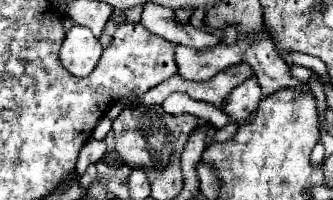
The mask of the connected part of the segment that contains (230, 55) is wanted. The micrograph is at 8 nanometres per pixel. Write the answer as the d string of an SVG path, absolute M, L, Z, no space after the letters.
M248 36L246 40L236 40L232 46L228 46L226 42L208 48L208 50L194 50L194 48L186 48L186 46L176 46L176 66L178 66L178 74L184 80L194 80L194 82L204 82L210 80L212 76L216 76L216 72L240 64L242 62L242 54L246 52L246 48L250 46L252 36Z

